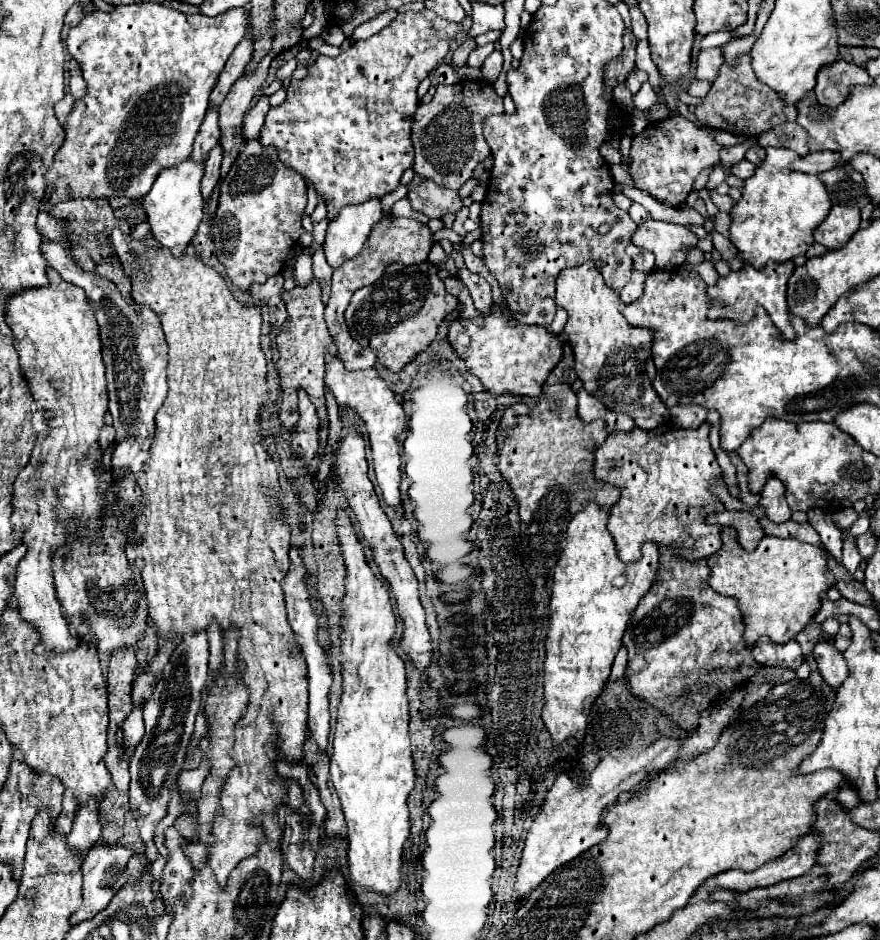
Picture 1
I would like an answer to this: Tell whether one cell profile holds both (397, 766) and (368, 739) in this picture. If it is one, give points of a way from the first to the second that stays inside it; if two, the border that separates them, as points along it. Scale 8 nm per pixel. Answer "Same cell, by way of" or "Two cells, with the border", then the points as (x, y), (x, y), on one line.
Same cell, by way of (376, 774)

